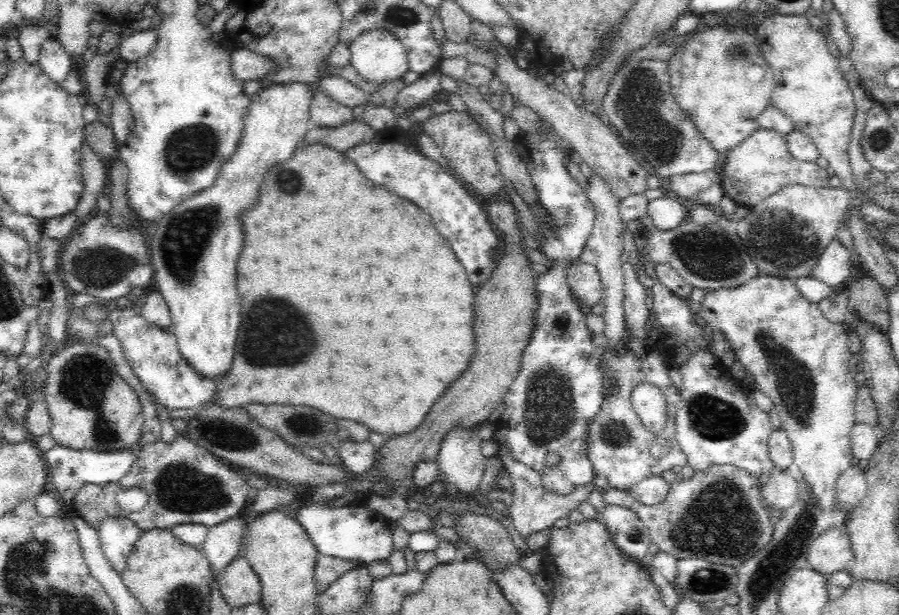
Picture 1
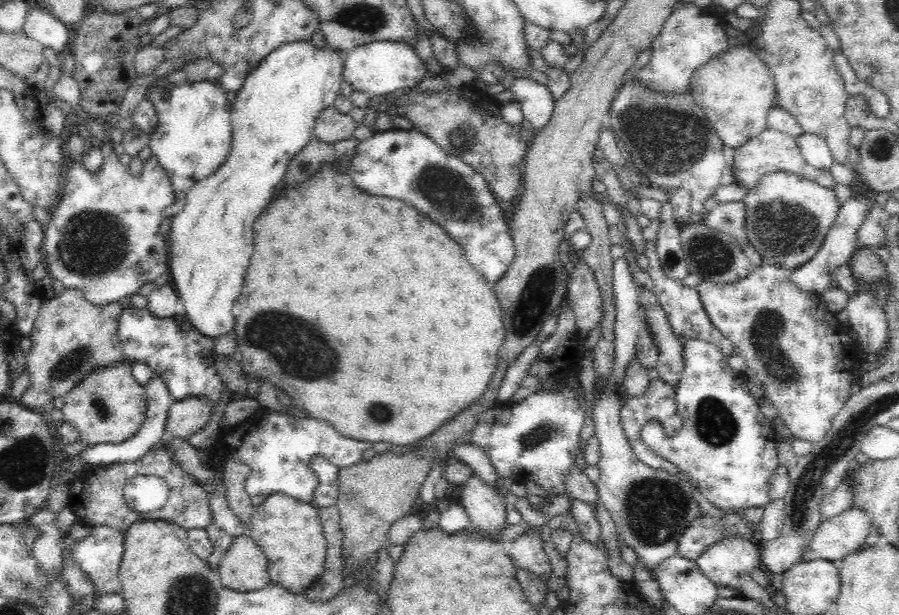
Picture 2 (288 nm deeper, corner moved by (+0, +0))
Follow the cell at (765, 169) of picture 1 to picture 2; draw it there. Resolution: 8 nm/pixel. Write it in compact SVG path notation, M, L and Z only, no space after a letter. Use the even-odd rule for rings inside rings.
M768 128L760 136L748 140L746 144L742 144L736 150L736 160L734 160L734 178L736 178L736 182L742 184L742 186L746 186L746 188L750 188L750 190L754 188L754 184L758 184L758 180L762 176L766 176L770 172L792 172L792 174L798 174L802 178L814 180L816 184L822 184L822 186L826 186L830 190L836 188L832 172L816 170L814 166L810 166L804 160L802 152L800 152L800 148L798 148L798 144L794 140L794 136L790 136L786 132L776 132L774 128Z

